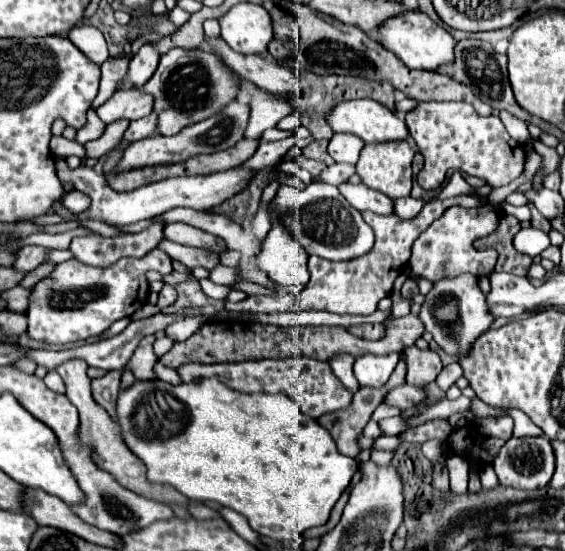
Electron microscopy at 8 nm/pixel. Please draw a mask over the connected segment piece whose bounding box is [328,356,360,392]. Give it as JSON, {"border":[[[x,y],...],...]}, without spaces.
{"border":[[[334,356],[334,360],[328,360],[334,376],[338,376],[338,380],[342,380],[342,384],[346,384],[346,388],[350,388],[350,392],[358,392],[358,382],[352,374],[352,364],[354,364],[354,356]]]}

